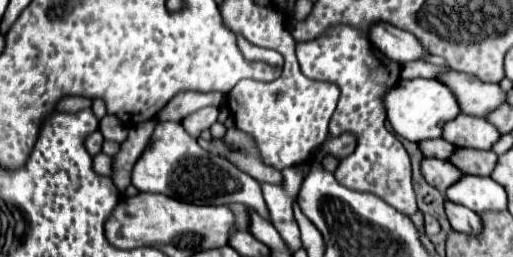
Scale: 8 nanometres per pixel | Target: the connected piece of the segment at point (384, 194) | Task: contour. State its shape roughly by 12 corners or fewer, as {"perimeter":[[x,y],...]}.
{"perimeter":[[358,30],[298,42],[300,70],[340,88],[330,134],[356,150],[336,180],[412,216],[410,158],[384,126],[400,64]]}

